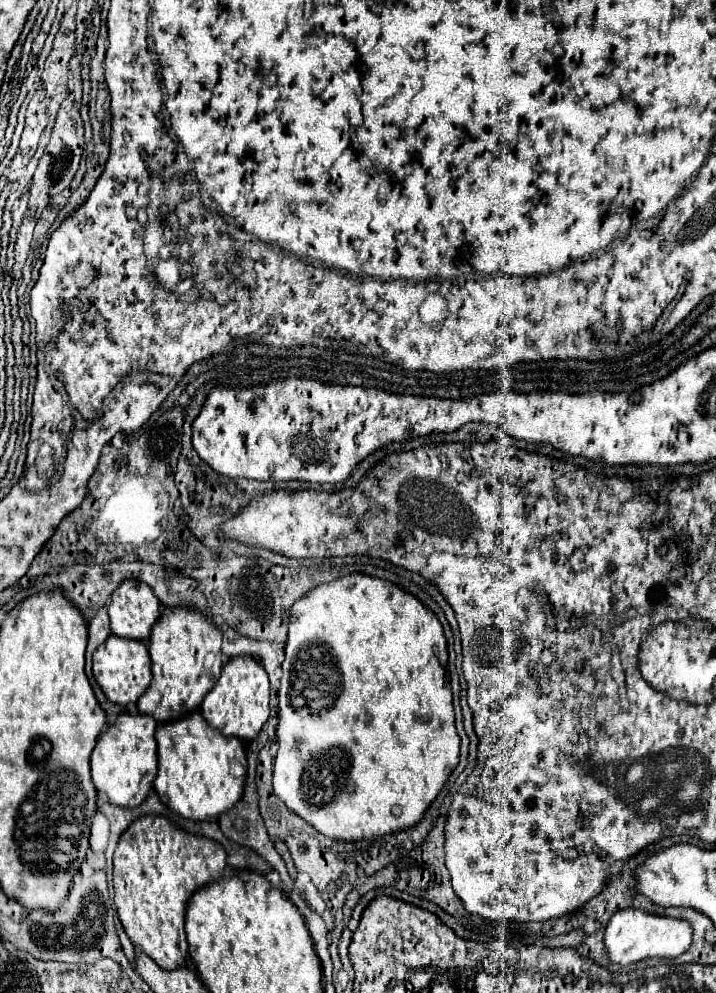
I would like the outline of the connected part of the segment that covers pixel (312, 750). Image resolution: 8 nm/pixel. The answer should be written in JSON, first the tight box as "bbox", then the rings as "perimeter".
{"bbox":[273,573,461,841],"perimeter":[[[355,573],[309,591],[307,597],[299,599],[291,607],[291,617],[289,617],[289,637],[285,643],[285,661],[279,687],[279,713],[277,713],[279,749],[275,755],[275,773],[273,773],[275,795],[287,805],[291,813],[305,819],[313,829],[339,841],[371,839],[395,833],[399,829],[411,829],[413,825],[417,825],[459,763],[461,739],[455,729],[451,687],[447,683],[445,663],[447,663],[447,641],[441,623],[419,599],[415,599],[401,587],[377,577]]]}

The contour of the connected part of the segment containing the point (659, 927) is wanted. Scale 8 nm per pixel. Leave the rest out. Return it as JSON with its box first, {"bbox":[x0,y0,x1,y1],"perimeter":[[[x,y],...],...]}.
{"bbox":[605,909,693,965],"perimeter":[[[623,909],[617,911],[607,927],[605,927],[605,951],[611,963],[617,965],[631,965],[647,957],[677,957],[689,949],[693,941],[693,929],[687,921],[675,919],[675,917],[661,917],[651,915],[641,909]]]}

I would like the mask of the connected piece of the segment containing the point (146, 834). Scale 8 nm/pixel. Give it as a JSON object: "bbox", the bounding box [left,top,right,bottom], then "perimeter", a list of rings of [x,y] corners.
{"bbox":[113,815,227,969],"perimeter":[[[161,815],[135,819],[121,835],[113,857],[115,907],[131,943],[161,969],[179,969],[187,955],[185,909],[191,893],[217,881],[227,867],[225,849],[211,839],[195,837]]]}

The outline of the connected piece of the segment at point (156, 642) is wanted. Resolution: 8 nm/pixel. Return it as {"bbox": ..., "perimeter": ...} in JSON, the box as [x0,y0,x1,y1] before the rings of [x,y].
{"bbox":[137,607,225,723],"perimeter":[[[183,607],[163,611],[149,639],[149,655],[153,661],[153,681],[139,697],[137,711],[151,715],[157,723],[177,721],[173,717],[197,711],[209,689],[215,685],[225,661],[221,653],[221,631],[197,609]]]}

